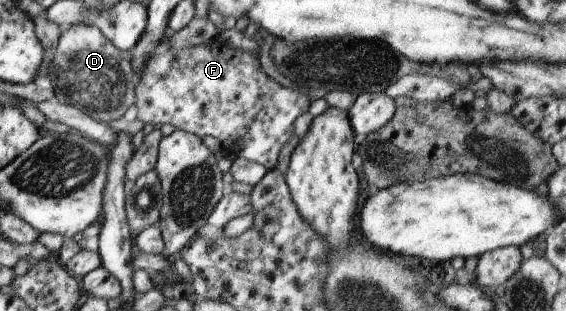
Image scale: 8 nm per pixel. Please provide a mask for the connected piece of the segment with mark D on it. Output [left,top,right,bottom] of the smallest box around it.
[49,23,135,123]

